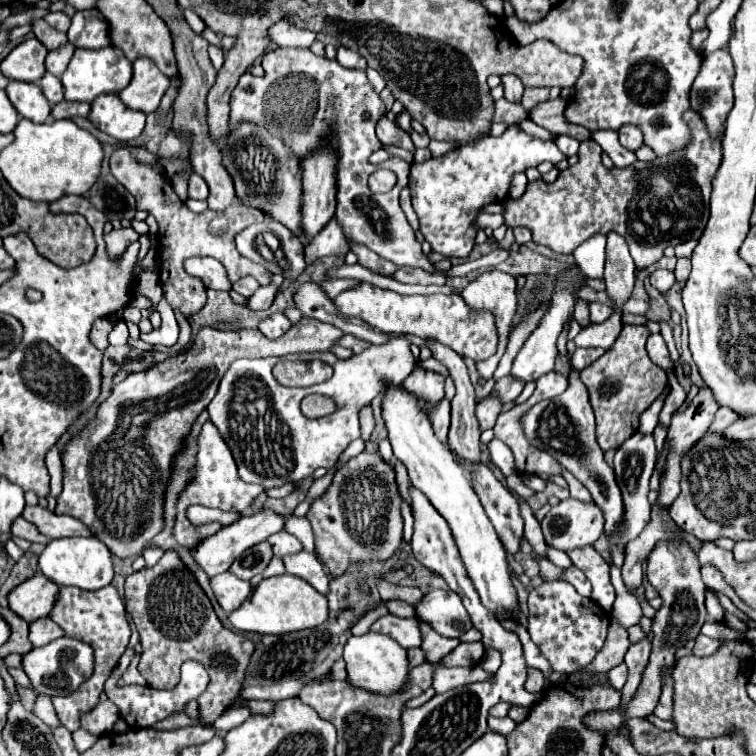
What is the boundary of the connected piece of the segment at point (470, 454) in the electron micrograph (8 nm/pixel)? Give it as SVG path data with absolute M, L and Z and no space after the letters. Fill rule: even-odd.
M428 342L432 354L436 360L442 360L442 364L448 366L450 370L450 376L456 384L456 396L452 400L452 424L450 424L450 432L448 432L448 448L462 460L466 462L474 462L478 464L480 462L480 430L476 428L476 416L474 416L474 386L470 382L470 376L468 376L468 370L466 370L466 364L462 360L460 354L452 352L452 348L444 346L444 344L432 344Z

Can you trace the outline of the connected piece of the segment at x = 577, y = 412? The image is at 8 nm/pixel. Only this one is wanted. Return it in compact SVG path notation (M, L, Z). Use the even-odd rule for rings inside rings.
M578 370L570 372L570 386L564 394L538 402L524 418L522 426L526 438L540 450L548 452L554 460L558 460L566 470L570 470L592 494L594 502L600 504L606 524L604 534L616 532L616 520L624 516L624 504L620 496L620 488L614 480L614 470L606 464L604 452L600 450L594 434L594 412L588 402L588 392L578 378Z

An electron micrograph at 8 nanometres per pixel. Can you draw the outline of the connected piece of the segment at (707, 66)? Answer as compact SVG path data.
M726 50L706 56L690 96L690 108L700 112L712 134L718 134L732 108L734 68Z

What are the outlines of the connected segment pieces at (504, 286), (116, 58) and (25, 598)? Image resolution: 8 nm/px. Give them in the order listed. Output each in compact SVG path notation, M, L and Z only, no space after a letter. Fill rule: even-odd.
M488 270L484 274L480 274L476 280L472 280L464 290L462 290L462 298L468 302L470 308L480 308L480 310L492 310L492 314L496 316L496 326L498 326L498 350L494 356L490 356L488 360L478 362L478 372L482 378L492 378L494 370L498 368L498 362L502 358L502 354L506 352L506 344L508 344L508 336L510 336L510 324L512 318L516 314L516 278L500 272L500 270Z
M106 46L100 50L84 50L76 48L66 72L62 74L62 86L64 86L64 98L66 100L78 100L78 102L92 102L96 96L112 92L118 94L130 84L132 78L132 62L114 46Z
M36 572L32 578L10 590L10 610L14 610L26 622L46 618L52 610L52 604L56 602L56 590L58 584L54 584L42 572Z

